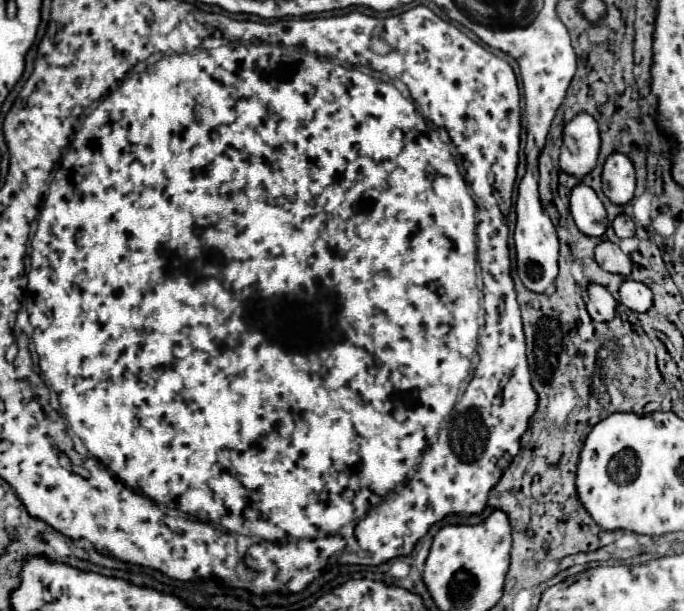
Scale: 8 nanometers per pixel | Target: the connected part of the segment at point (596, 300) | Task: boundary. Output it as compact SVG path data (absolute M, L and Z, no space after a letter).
M592 284L592 286L588 286L586 308L588 308L588 314L590 314L590 318L594 322L606 322L606 320L610 320L614 316L616 302L608 294L608 290L604 290L604 286Z

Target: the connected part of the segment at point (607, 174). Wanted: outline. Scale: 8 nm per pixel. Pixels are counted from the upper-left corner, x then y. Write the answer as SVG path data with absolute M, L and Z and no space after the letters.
M612 152L602 170L602 190L614 204L626 204L636 190L636 176L630 158L622 152Z

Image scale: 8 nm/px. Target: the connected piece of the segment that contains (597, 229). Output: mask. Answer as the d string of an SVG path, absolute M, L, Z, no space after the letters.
M576 184L570 192L570 214L578 230L586 236L602 236L606 230L606 208L598 194L586 186Z

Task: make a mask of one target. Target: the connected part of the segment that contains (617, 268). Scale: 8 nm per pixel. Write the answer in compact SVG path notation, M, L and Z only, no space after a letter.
M602 240L602 242L596 246L594 258L596 258L596 262L600 264L600 268L606 270L606 272L614 272L614 274L628 276L630 270L632 270L632 260L630 260L630 256L624 254L618 244L608 242L608 240Z

